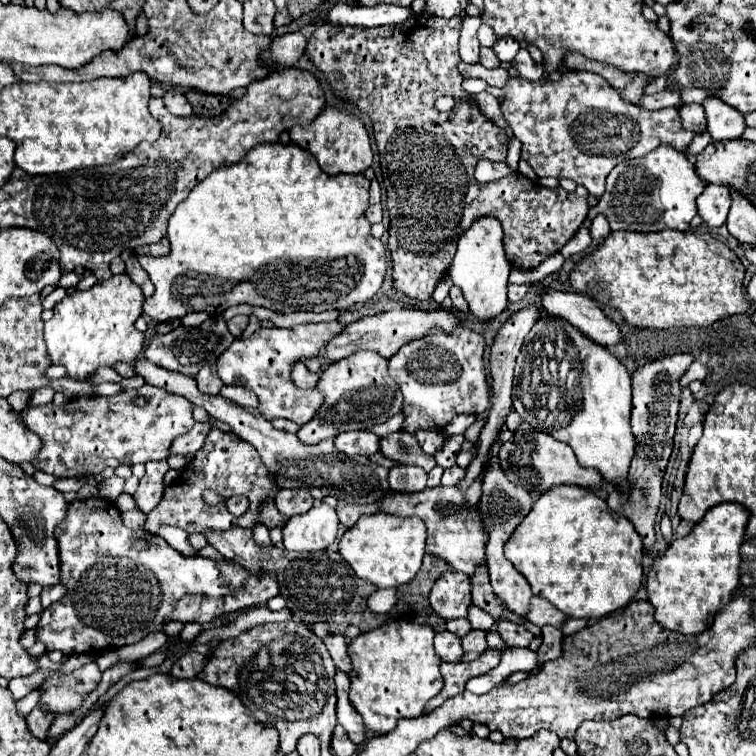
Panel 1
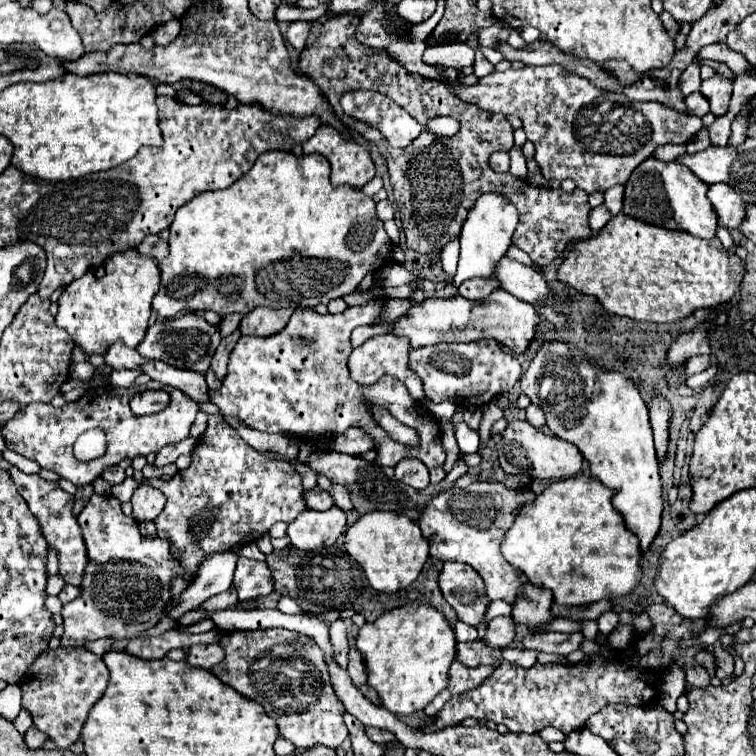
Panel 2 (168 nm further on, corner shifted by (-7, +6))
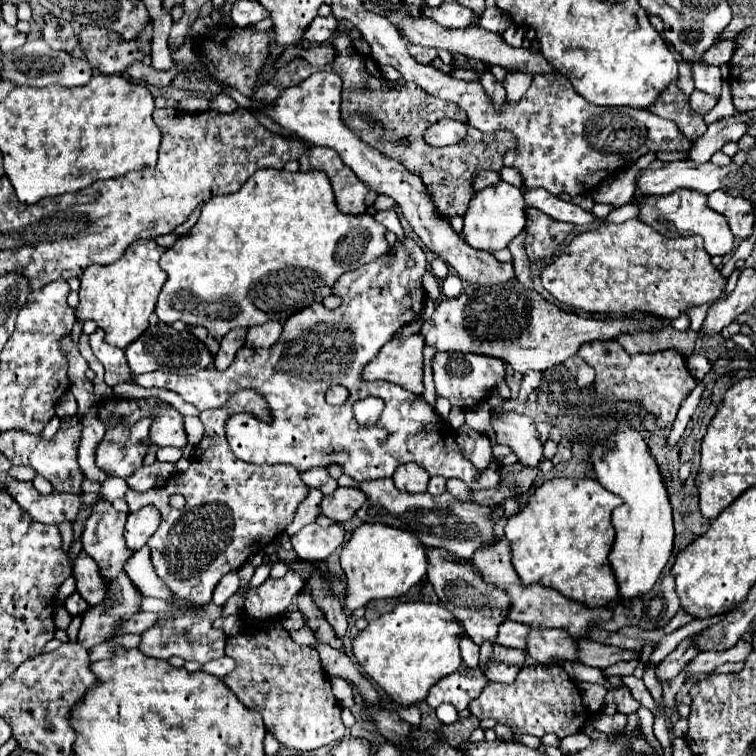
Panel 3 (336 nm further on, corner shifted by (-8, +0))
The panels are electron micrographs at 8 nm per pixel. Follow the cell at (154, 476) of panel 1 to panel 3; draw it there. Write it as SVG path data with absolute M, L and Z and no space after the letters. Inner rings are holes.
M139 509L137 513L131 513L127 517L127 523L125 523L125 531L123 531L123 537L125 537L125 545L129 551L139 551L147 539L155 533L157 529L157 523L159 523L159 513L157 509Z

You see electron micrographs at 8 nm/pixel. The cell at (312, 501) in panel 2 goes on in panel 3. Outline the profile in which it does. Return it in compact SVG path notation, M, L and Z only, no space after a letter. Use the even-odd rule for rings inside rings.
M337 487L321 501L321 511L335 523L345 523L355 517L357 509L365 503L365 493L359 487Z

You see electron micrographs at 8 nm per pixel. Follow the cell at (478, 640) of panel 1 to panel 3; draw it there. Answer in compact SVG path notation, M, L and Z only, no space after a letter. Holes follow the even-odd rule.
M505 621L499 625L499 645L505 647L513 647L513 649L525 649L527 643L527 635L529 635L531 627L525 623L517 623L517 621Z

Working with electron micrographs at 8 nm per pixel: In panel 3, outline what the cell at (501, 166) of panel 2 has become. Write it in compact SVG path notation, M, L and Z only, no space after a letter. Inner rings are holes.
M481 171L481 173L475 173L473 189L481 191L483 187L489 187L489 185L493 185L497 181L499 181L499 173L497 171Z

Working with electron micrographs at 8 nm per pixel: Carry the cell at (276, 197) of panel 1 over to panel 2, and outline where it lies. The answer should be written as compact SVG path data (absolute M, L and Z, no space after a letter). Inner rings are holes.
M264 151L256 159L252 169L246 175L242 175L240 179L236 179L230 187L220 189L220 191L198 193L192 201L184 203L176 211L176 219L170 227L170 241L168 241L170 253L168 253L166 259L160 261L162 281L160 281L160 291L152 299L152 307L160 317L176 317L176 315L186 313L186 311L206 311L206 309L212 309L220 317L226 317L226 315L236 313L236 311L246 315L248 311L252 311L254 307L260 307L260 305L274 307L274 309L282 309L282 307L304 309L304 307L314 307L318 303L328 305L332 299L352 293L368 273L380 271L390 261L392 241L386 235L386 231L382 227L382 221L376 217L374 207L376 207L374 199L364 195L362 189L352 187L352 185L334 187L330 183L330 163L328 163L328 159L324 159L324 155L310 153L310 155L296 157L294 153L286 153L286 151Z

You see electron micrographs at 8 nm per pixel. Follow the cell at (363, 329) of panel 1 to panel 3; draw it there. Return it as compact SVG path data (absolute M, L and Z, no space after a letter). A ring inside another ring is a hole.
M517 279L509 283L477 285L473 299L467 293L461 293L455 299L437 303L435 315L427 319L419 331L425 337L425 343L439 351L463 351L497 357L511 365L515 373L525 373L527 369L545 371L567 361L583 343L611 341L619 335L635 333L637 329L661 329L671 323L643 311L633 311L627 319L597 321L593 317L581 317L573 311L559 309L535 289L525 289Z

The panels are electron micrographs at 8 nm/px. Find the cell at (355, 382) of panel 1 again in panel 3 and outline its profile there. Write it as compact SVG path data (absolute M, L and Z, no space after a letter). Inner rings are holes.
M419 333L405 339L391 339L379 355L369 361L363 377L367 381L385 379L411 393L423 393L423 347L425 339Z

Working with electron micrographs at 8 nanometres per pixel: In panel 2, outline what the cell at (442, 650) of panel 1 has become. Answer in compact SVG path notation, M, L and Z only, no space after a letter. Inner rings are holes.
M480 639L476 641L466 641L456 645L456 659L468 667L476 665L500 665L502 663L502 653L498 649L492 649L484 645Z

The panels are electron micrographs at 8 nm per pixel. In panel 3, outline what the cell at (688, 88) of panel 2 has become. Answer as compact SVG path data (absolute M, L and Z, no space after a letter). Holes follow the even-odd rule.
M721 39L713 49L709 49L709 53L705 53L705 61L709 61L709 65L729 63L735 49L737 49L735 39Z

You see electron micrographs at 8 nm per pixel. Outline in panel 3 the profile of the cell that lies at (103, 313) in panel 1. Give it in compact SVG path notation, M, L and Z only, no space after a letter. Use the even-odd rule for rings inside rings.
M139 239L137 243L129 245L125 255L107 267L91 265L81 275L81 289L79 289L79 305L75 307L75 315L79 321L93 319L97 327L105 329L105 341L125 349L129 341L135 341L149 327L149 315L155 311L155 303L159 297L161 287L167 281L167 273L159 267L161 255L167 247L151 239Z

